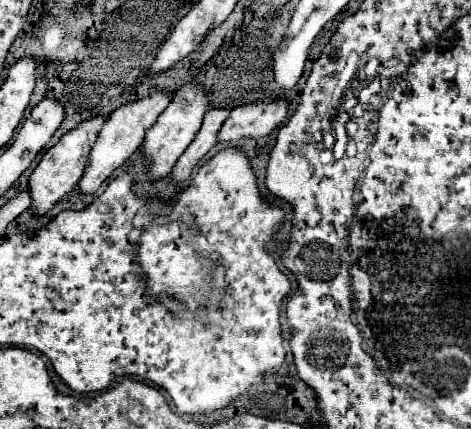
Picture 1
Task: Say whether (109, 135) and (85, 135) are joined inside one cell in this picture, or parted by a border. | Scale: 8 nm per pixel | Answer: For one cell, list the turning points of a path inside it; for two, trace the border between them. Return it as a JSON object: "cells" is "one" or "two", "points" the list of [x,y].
{"cells":"two","points":[[76,190],[78,180],[83,176],[85,167],[87,167],[88,156],[91,155],[92,148],[99,138],[100,130],[104,127],[107,117]]}

